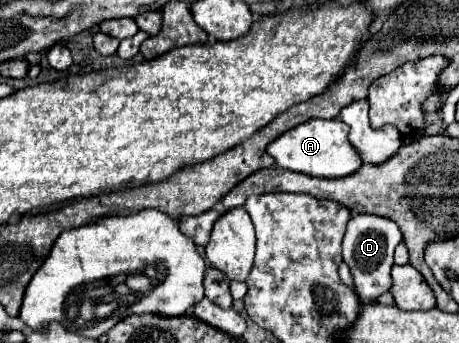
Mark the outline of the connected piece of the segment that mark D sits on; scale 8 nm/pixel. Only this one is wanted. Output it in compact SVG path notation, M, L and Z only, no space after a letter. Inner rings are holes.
M356 215L350 219L348 231L344 235L342 251L344 251L344 261L348 263L354 279L356 295L362 305L378 303L378 297L392 287L392 277L390 277L390 269L394 265L392 255L400 241L402 241L402 233L396 227L396 223L392 223L390 219L382 219L378 215Z

